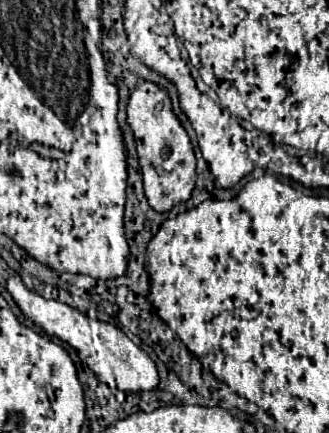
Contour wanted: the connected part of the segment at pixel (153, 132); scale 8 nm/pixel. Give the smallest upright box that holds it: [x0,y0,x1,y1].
[127,82,195,212]

